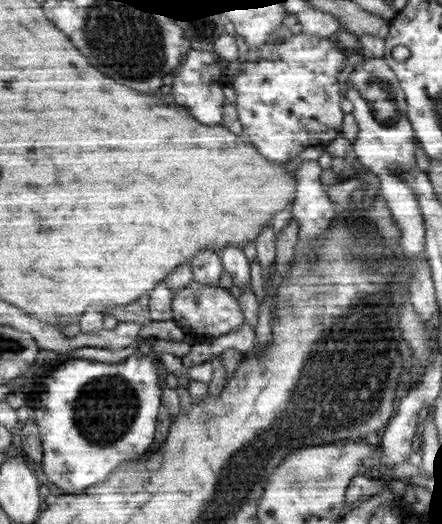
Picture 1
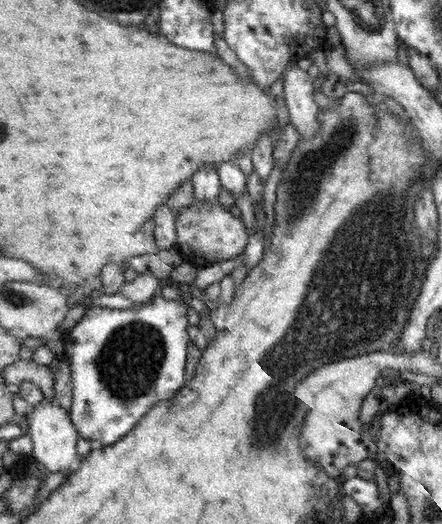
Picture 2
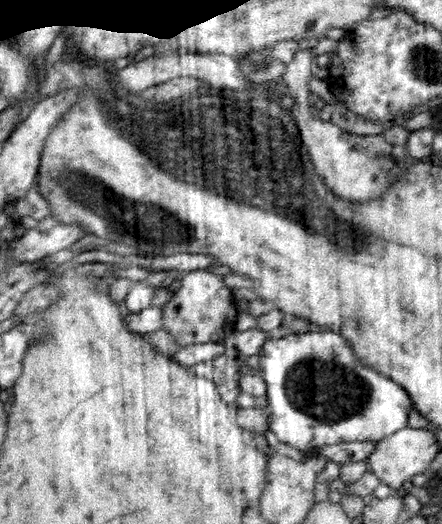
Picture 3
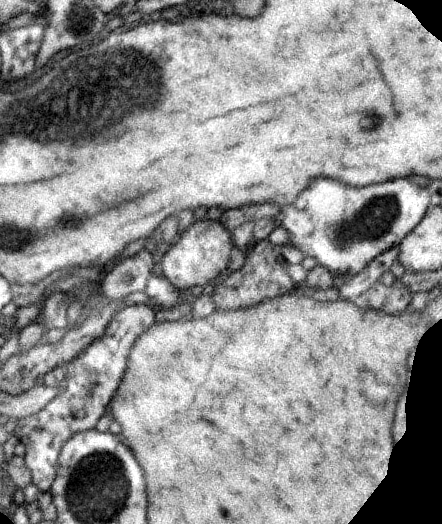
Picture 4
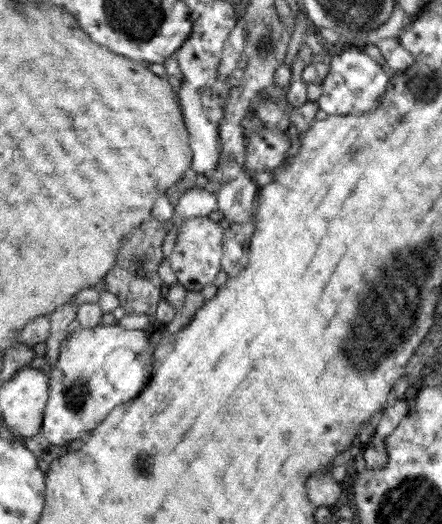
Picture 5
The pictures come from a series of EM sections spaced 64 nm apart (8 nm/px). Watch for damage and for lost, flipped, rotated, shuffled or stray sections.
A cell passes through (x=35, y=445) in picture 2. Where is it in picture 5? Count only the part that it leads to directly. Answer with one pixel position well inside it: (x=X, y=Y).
(x=21, y=402)

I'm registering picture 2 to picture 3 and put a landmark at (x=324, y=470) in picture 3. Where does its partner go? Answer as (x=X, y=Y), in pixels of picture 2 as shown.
(x=48, y=349)

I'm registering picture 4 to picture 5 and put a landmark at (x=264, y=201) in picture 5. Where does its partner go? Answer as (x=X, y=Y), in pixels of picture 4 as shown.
(x=114, y=256)

